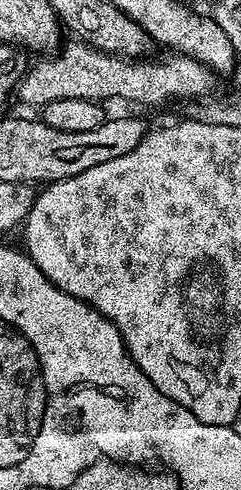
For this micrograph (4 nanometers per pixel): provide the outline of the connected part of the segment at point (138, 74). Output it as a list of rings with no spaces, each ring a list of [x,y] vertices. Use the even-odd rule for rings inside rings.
[[[72,39],[66,45],[55,55],[45,56],[48,57],[45,61],[38,62],[32,70],[28,69],[23,74],[18,84],[18,97],[20,95],[26,104],[43,107],[54,99],[86,99],[108,103],[111,97],[121,97],[136,105],[156,105],[171,97],[191,103],[209,96],[218,80],[216,73],[193,57],[168,55],[170,57],[160,57],[157,61],[125,59],[113,53],[104,53],[79,39]]]

